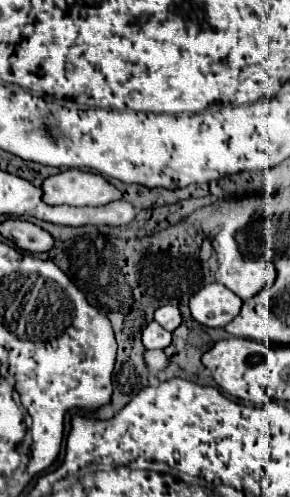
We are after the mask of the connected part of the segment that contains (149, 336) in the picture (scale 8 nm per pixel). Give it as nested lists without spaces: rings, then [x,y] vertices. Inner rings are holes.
[[[156,321],[148,323],[146,329],[142,331],[142,343],[146,349],[166,349],[170,341],[172,341],[172,335],[166,329],[162,329]]]

